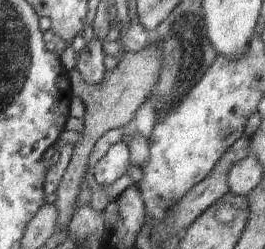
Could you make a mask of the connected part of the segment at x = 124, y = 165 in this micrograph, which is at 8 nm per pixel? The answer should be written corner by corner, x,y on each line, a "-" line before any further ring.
120,141
111,145
105,156
93,166
92,177
101,186
111,186
115,180
126,174
130,165
128,145

